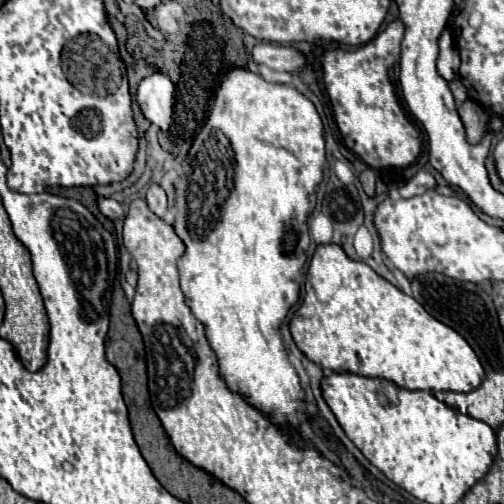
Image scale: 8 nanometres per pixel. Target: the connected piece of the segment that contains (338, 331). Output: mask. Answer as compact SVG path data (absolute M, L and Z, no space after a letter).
M337 244L317 246L307 270L307 294L301 308L293 314L291 334L297 348L321 368L369 378L385 378L407 390L471 392L479 388L485 378L477 354L453 328L429 316L415 298L403 294L391 282L383 280L365 262L349 260L343 248Z

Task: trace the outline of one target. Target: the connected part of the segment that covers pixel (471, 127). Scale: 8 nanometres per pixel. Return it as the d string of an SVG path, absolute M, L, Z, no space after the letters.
M467 100L463 102L459 108L457 108L463 124L465 124L465 130L467 130L467 140L469 144L479 144L481 138L483 138L483 132L485 132L485 126L489 122L489 114L483 106L479 106L477 102L473 100Z

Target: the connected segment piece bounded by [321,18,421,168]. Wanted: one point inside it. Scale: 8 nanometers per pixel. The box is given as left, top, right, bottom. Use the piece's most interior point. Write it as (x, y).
(367, 110)

